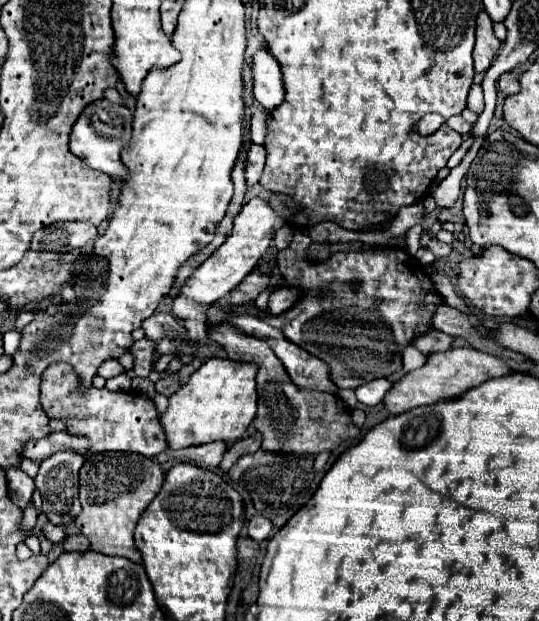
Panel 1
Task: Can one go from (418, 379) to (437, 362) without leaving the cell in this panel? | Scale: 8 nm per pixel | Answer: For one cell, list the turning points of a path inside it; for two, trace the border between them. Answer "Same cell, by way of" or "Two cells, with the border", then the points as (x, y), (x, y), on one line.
Same cell, by way of (427, 370)

